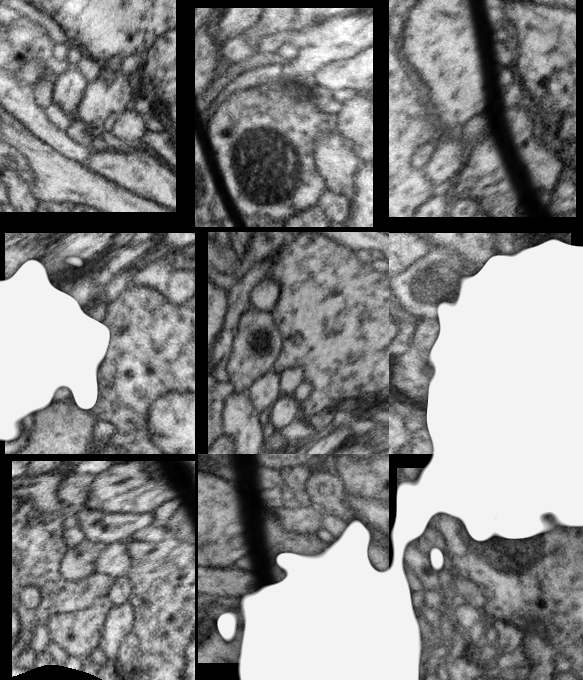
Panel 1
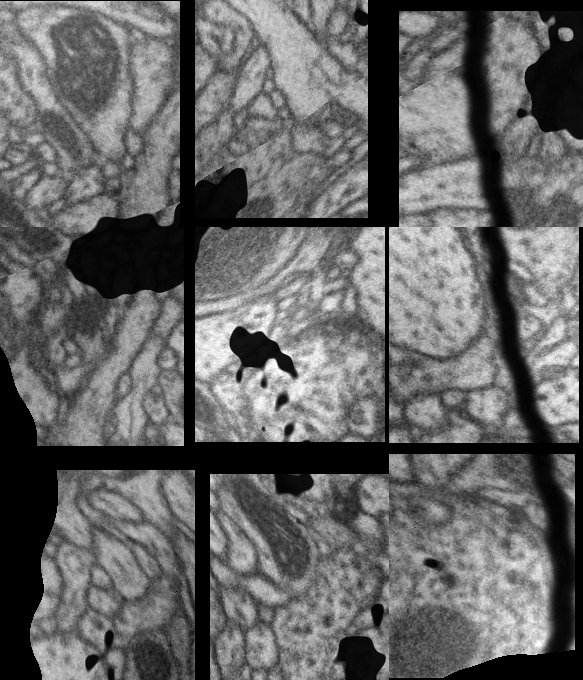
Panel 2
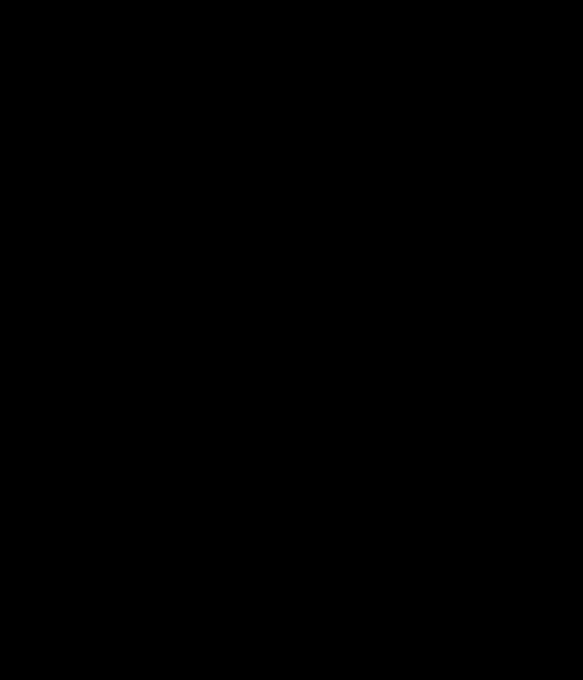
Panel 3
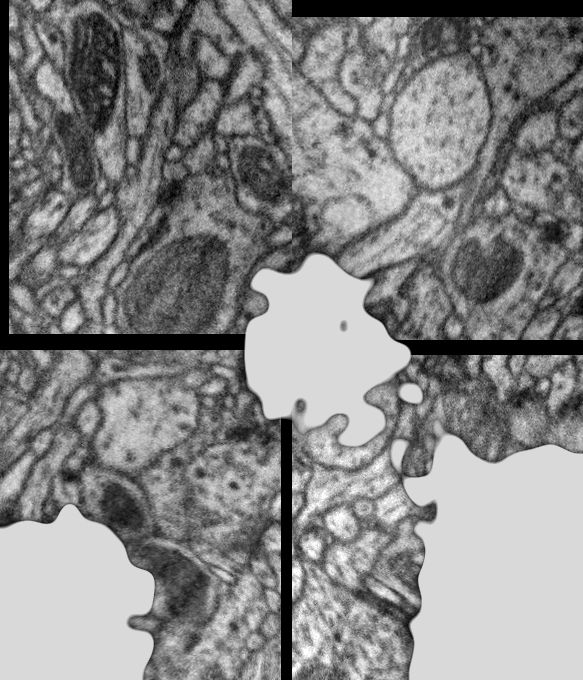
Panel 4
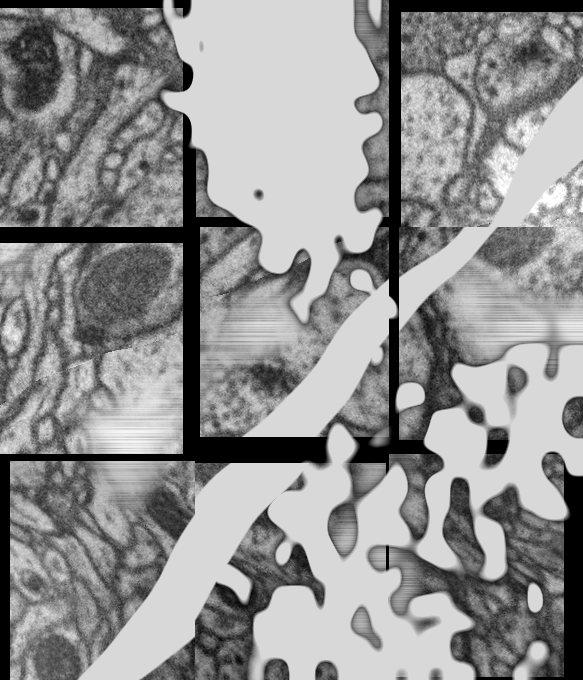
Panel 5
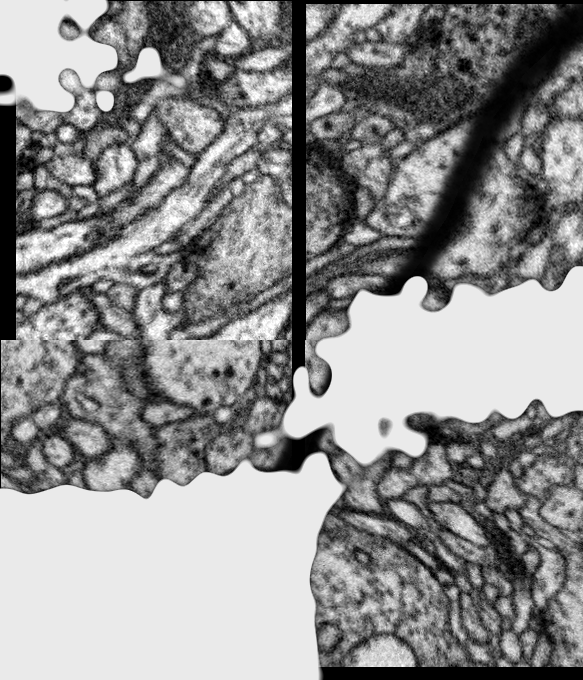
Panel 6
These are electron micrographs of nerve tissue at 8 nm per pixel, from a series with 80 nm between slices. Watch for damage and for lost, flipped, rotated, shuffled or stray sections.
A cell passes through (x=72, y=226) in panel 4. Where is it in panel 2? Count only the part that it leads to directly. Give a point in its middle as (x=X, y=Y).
(x=89, y=181)

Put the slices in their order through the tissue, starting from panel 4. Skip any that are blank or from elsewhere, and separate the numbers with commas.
4, 2, 5, 6, 1

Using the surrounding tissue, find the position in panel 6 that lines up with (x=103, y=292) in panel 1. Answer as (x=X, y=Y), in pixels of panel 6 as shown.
(x=441, y=563)

